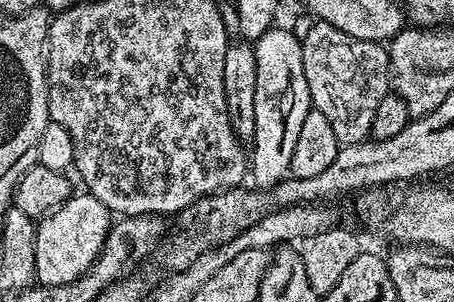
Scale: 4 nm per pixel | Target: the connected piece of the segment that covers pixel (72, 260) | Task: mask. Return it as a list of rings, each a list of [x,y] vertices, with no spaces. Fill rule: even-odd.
[[[83,190],[80,193],[80,196],[79,193],[72,194],[58,210],[38,221],[35,229],[35,279],[42,286],[61,286],[81,278],[103,253],[105,238],[113,223],[113,213],[101,206],[101,202],[97,202],[90,192]]]

